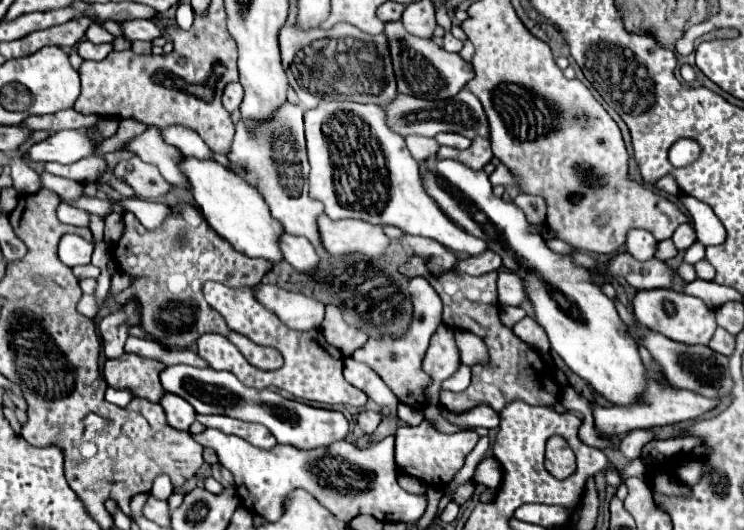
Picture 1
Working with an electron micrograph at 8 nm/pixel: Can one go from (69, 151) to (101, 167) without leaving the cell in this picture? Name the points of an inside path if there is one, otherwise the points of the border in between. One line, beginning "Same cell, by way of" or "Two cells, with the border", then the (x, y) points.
Two cells, with the border (43, 164), (49, 162), (56, 162), (68, 166), (72, 163), (76, 163), (76, 161), (79, 161), (84, 157), (89, 157), (90, 155), (96, 154)

